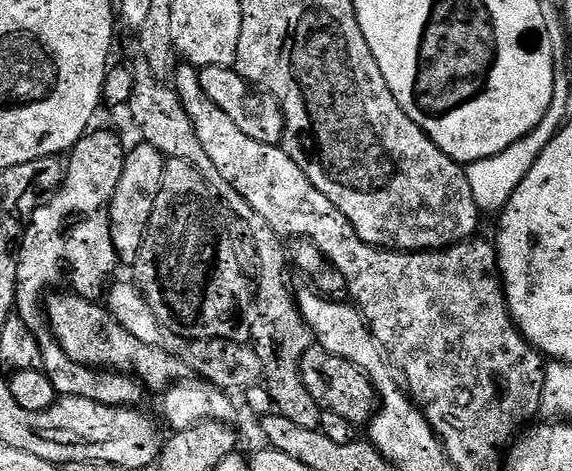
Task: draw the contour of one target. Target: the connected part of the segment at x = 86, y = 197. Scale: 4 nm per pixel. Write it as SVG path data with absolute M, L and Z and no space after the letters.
M89 130L77 141L67 156L62 185L55 195L36 208L28 228L24 230L24 238L18 244L16 311L37 339L44 376L50 385L54 385L57 396L69 395L92 399L108 407L126 407L138 404L136 402L146 395L144 384L127 373L87 367L66 357L62 345L58 345L52 335L40 295L40 291L52 289L47 287L69 279L71 290L83 299L103 300L106 284L118 268L114 237L110 235L110 205L114 189L118 189L118 181L122 181L126 147L120 144L114 132L96 130Z

